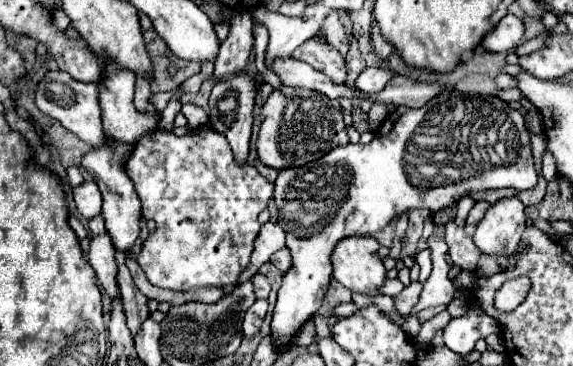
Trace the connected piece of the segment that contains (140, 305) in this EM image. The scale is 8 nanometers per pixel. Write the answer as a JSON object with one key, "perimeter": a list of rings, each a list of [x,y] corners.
{"perimeter":[[[115,251],[115,261],[117,261],[117,269],[119,269],[117,285],[119,285],[119,293],[121,293],[125,315],[127,315],[127,327],[131,329],[131,333],[137,333],[137,329],[141,327],[141,321],[145,321],[145,317],[149,317],[147,297],[133,285],[125,259],[127,259],[125,253]]]}

